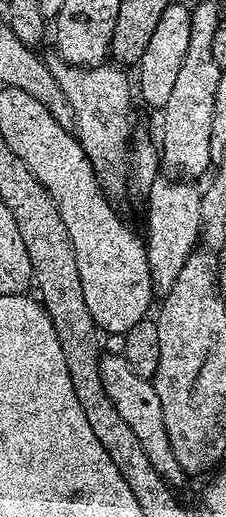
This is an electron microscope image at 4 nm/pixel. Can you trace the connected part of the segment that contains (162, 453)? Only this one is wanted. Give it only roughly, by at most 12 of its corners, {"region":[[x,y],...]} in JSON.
{"region":[[119,353],[98,371],[118,415],[172,487],[186,481],[151,380]]}

